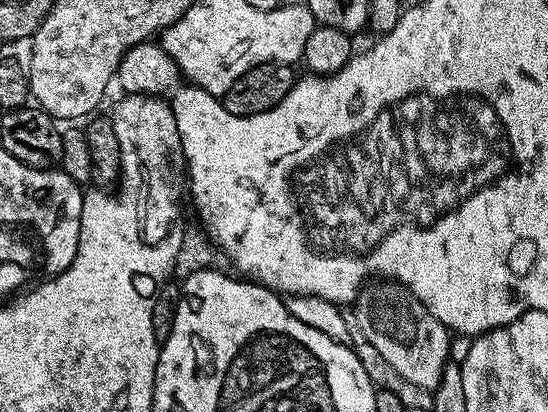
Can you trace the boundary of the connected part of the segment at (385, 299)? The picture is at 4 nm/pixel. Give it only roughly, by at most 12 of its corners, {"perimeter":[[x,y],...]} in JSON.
{"perimeter":[[397,281],[360,289],[365,340],[436,390],[452,335]]}

